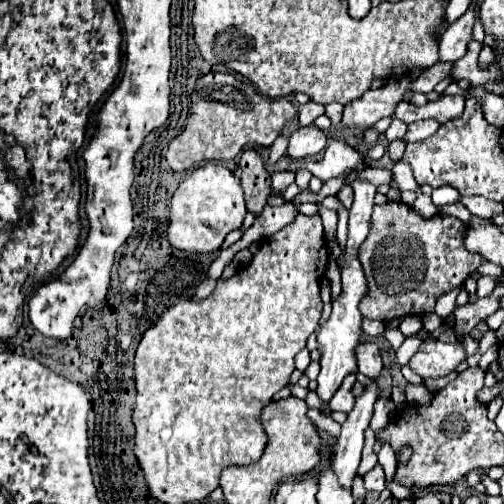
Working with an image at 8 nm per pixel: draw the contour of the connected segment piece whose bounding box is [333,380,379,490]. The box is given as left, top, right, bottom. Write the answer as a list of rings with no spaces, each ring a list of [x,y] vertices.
[[[371,380],[363,394],[357,398],[353,410],[347,414],[345,424],[341,426],[341,434],[337,438],[335,446],[335,472],[343,488],[351,488],[353,476],[357,474],[357,466],[361,460],[361,446],[363,446],[363,432],[371,422],[373,416],[373,404],[379,398],[379,384],[377,380]]]

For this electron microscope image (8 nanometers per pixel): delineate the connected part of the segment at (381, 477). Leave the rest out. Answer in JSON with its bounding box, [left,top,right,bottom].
[363,464,385,492]

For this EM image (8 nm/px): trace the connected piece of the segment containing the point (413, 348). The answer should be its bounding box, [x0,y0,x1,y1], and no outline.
[395,337,421,366]

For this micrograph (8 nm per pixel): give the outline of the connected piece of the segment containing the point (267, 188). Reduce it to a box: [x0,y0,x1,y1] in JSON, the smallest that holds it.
[239,150,271,216]

